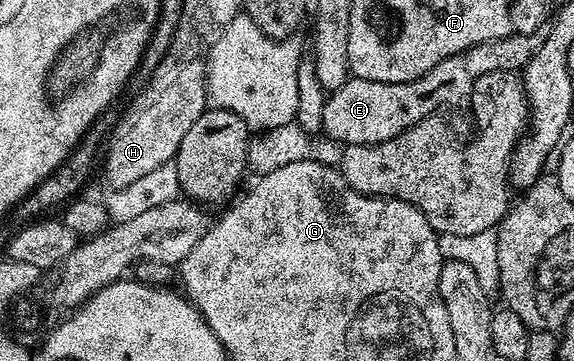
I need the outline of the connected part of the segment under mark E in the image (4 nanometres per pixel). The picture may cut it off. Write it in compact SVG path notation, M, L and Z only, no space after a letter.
M548 29L534 32L512 32L502 40L488 40L450 56L423 77L410 83L375 83L373 80L350 77L342 87L333 90L324 102L322 113L323 134L341 145L380 145L396 138L422 119L447 108L458 109L471 102L473 85L482 75L490 72L523 70L529 59L546 41Z

